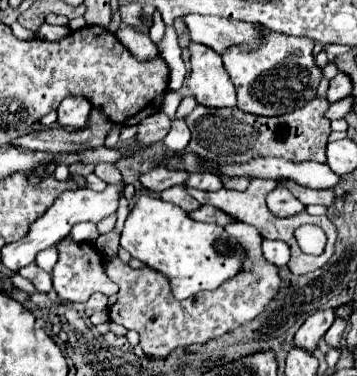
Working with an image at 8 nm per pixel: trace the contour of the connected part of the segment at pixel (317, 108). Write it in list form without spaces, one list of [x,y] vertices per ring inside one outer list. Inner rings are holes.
[[[317,96],[313,102],[301,106],[301,110],[293,110],[293,114],[265,118],[241,112],[239,108],[207,108],[199,104],[185,118],[191,130],[191,142],[187,148],[217,162],[249,162],[255,156],[277,156],[291,162],[325,162],[325,146],[331,134],[329,120],[323,116],[327,108],[329,102]]]

